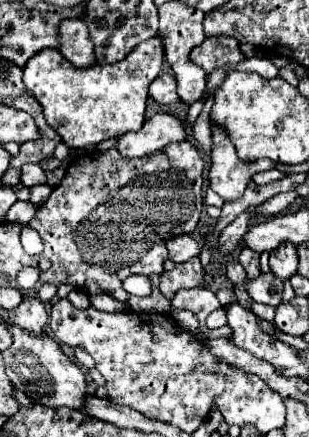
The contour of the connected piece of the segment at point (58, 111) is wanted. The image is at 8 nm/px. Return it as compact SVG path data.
M159 35L151 37L151 41L143 41L137 45L123 61L115 65L93 65L87 69L73 67L57 49L43 49L41 53L33 55L27 65L23 67L23 81L33 93L33 97L41 103L43 115L47 123L61 135L65 145L81 149L87 145L97 145L105 139L119 137L127 131L139 131L145 121L145 99L147 87L158 76L163 64L163 39Z

